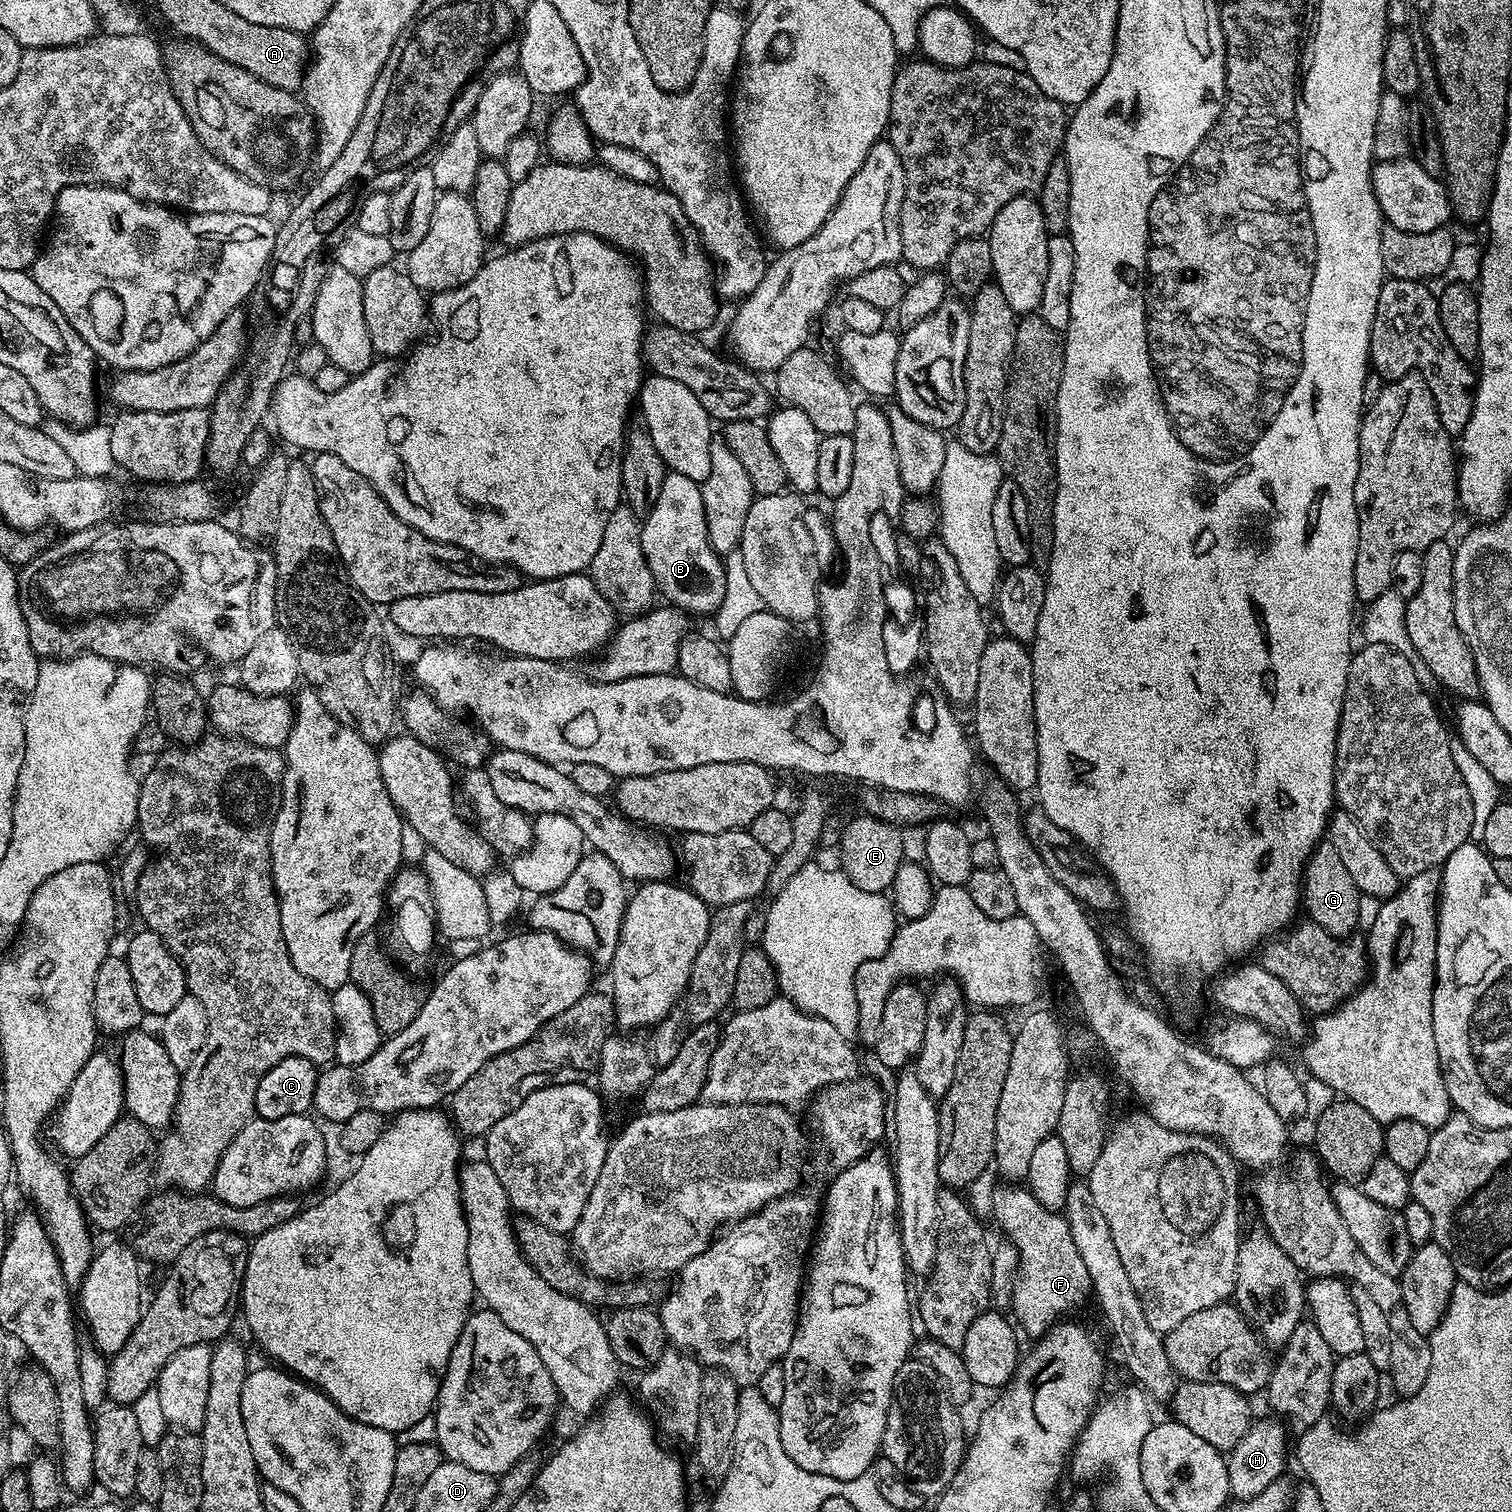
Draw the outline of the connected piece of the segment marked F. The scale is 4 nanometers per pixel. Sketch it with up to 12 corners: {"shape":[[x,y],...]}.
{"shape":[[992,1192],[1016,1248],[1011,1315],[1039,1338],[1093,1295],[1060,1212]]}

